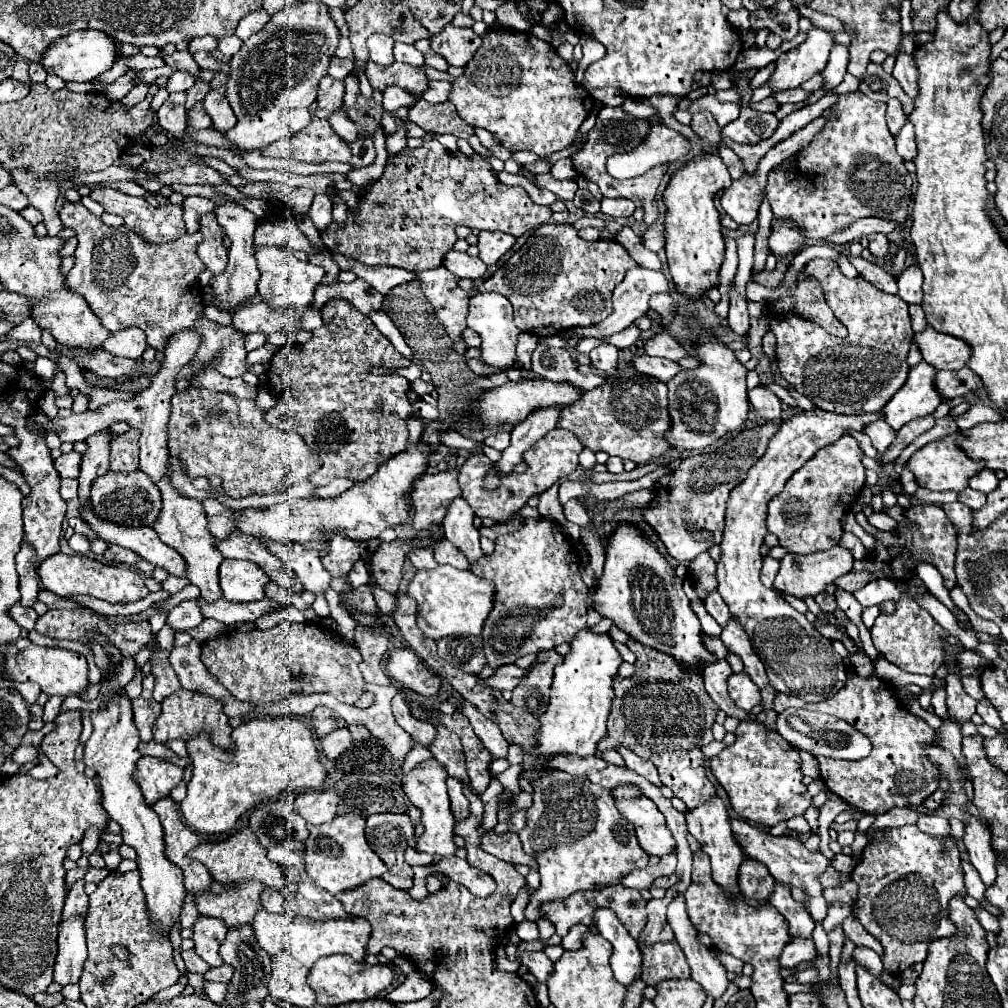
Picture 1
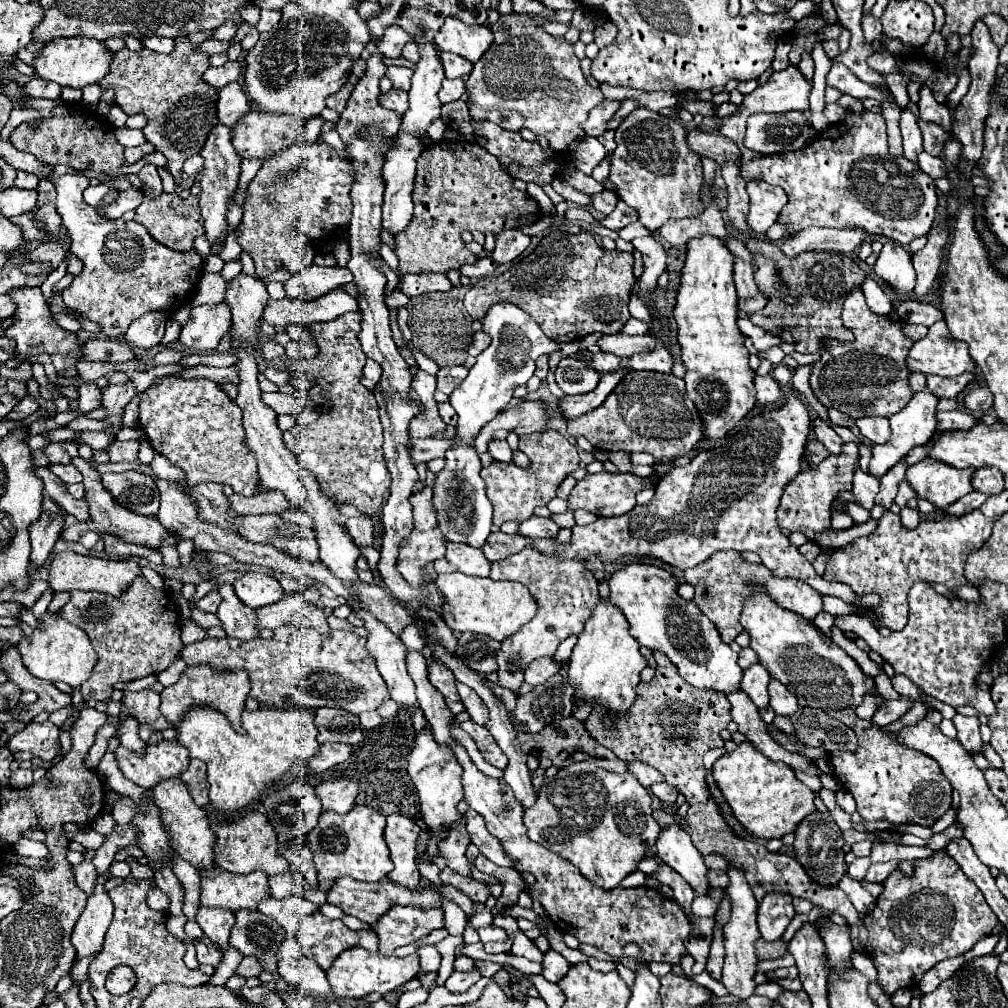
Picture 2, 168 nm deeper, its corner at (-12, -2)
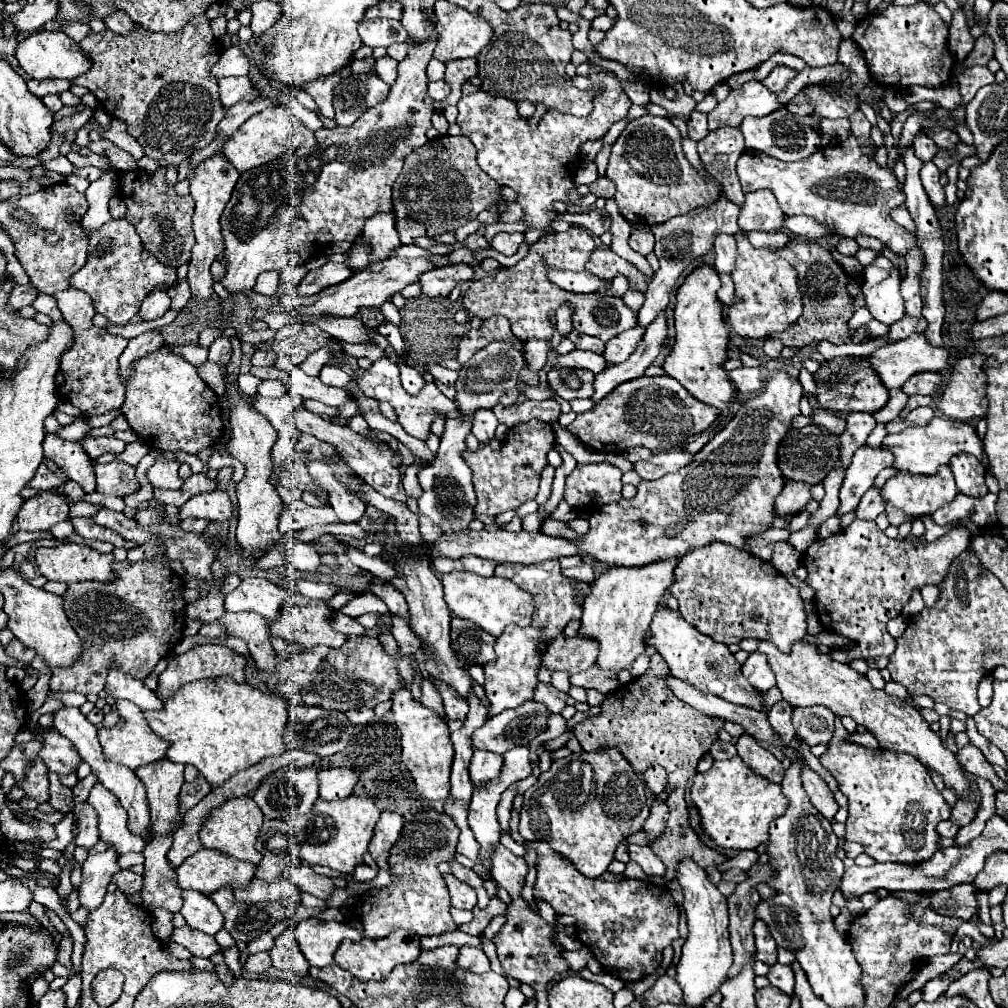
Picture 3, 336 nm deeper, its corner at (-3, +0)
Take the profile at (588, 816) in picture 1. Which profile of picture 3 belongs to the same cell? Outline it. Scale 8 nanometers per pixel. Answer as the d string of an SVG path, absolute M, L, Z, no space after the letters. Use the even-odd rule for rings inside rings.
M606 749L600 753L572 753L564 759L556 759L552 767L546 773L540 773L538 781L524 793L520 835L524 839L542 839L550 843L550 847L570 859L582 875L598 879L614 861L618 843L624 837L642 831L648 815L650 811L644 795L644 781L632 771L628 761L616 749Z

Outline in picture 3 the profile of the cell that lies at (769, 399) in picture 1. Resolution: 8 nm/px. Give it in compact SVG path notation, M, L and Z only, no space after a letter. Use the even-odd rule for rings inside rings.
M740 367L736 371L730 371L730 377L736 389L744 395L756 395L764 387L762 371L758 367Z

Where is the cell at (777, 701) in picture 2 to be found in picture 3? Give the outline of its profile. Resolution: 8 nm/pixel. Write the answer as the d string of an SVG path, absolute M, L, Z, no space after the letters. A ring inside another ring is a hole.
M778 701L772 705L770 713L768 713L768 721L772 725L772 729L782 737L782 741L788 745L790 739L794 737L794 727L792 727L792 721L790 721L790 715L792 715L792 705L788 701Z

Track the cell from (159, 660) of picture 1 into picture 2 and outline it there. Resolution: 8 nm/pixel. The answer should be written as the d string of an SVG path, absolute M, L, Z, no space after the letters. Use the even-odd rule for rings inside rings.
M141 575L121 597L99 591L73 591L69 603L61 609L61 615L69 623L87 631L97 653L95 673L81 685L85 699L107 701L115 683L129 683L147 675L157 675L165 671L183 649L181 617L179 611L175 613L173 593L153 587Z

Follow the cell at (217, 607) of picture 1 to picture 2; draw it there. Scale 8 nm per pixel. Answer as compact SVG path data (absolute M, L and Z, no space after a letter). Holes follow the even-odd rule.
M287 593L281 601L257 609L259 629L277 629L281 625L291 625L297 629L313 627L321 635L329 635L327 617L321 607L307 603L303 593Z

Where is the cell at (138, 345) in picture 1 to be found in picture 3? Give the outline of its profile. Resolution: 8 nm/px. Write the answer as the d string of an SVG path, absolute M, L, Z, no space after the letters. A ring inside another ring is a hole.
M154 289L154 293L150 293L140 307L140 317L142 321L152 321L152 319L160 319L166 311L170 309L170 297L164 289Z

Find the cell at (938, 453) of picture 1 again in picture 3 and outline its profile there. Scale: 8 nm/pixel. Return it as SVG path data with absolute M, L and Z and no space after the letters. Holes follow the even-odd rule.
M946 465L938 473L934 473L932 477L914 475L914 473L896 473L882 487L882 497L886 501L886 513L888 513L890 525L896 525L896 527L906 519L912 521L922 515L932 515L936 509L948 505L956 495L958 495L958 487L954 483L952 471Z

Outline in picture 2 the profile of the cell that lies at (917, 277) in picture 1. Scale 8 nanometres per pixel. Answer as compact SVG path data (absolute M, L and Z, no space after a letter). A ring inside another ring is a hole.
M917 301L901 303L901 307L897 307L897 313L903 323L925 325L925 327L931 327L933 323L943 319L943 313L939 309L935 309L929 303L917 303Z

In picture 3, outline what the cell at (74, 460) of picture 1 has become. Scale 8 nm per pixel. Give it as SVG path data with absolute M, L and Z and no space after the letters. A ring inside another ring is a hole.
M40 463L34 479L30 481L30 487L34 489L42 489L42 491L48 491L48 489L62 489L64 485L64 479L60 475L56 475L54 471L50 471L44 463Z

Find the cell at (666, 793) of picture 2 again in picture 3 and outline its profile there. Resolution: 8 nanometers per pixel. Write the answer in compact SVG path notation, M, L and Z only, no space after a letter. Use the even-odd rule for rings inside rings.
M654 797L652 803L650 803L650 817L648 817L646 825L644 825L644 831L648 831L648 835L650 835L650 841L654 841L664 831L666 819L668 819L668 805L666 805L666 801Z

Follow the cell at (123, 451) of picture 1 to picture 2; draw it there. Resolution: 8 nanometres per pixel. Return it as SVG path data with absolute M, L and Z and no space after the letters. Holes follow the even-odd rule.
M115 441L107 447L107 453L111 457L113 463L119 461L137 461L137 451L139 451L139 443L137 441Z

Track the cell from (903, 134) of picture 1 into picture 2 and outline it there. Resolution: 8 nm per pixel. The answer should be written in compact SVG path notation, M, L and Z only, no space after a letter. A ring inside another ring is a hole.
M923 151L923 153L919 155L919 161L917 161L917 163L919 163L919 169L921 169L923 173L927 173L931 179L939 179L939 177L945 177L945 175L947 175L945 163L943 163L941 159L929 155L927 151Z

